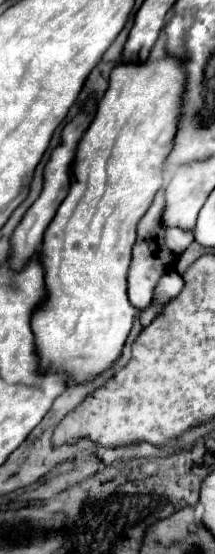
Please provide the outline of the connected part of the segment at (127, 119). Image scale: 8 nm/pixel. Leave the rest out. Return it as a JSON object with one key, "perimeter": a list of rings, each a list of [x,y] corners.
{"perimeter":[[[169,56],[145,64],[121,62],[111,72],[109,88],[97,104],[95,118],[77,146],[69,170],[69,194],[45,230],[39,260],[45,270],[47,296],[39,308],[33,310],[31,330],[35,336],[35,352],[39,352],[39,368],[43,372],[67,372],[65,382],[69,388],[97,378],[121,358],[133,320],[141,314],[141,310],[133,308],[127,300],[127,266],[131,260],[131,246],[137,238],[137,224],[163,184],[165,156],[175,136],[183,84],[183,62]]]}

